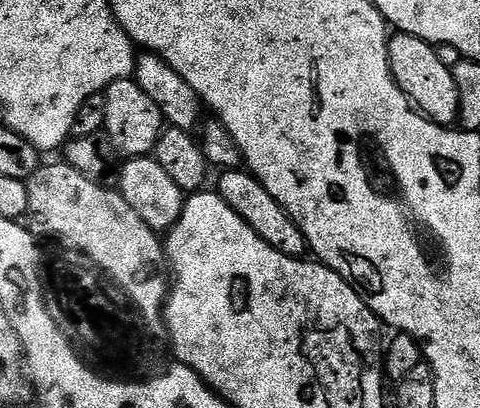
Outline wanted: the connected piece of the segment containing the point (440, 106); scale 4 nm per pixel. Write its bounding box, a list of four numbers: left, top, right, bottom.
[389,33,459,125]

